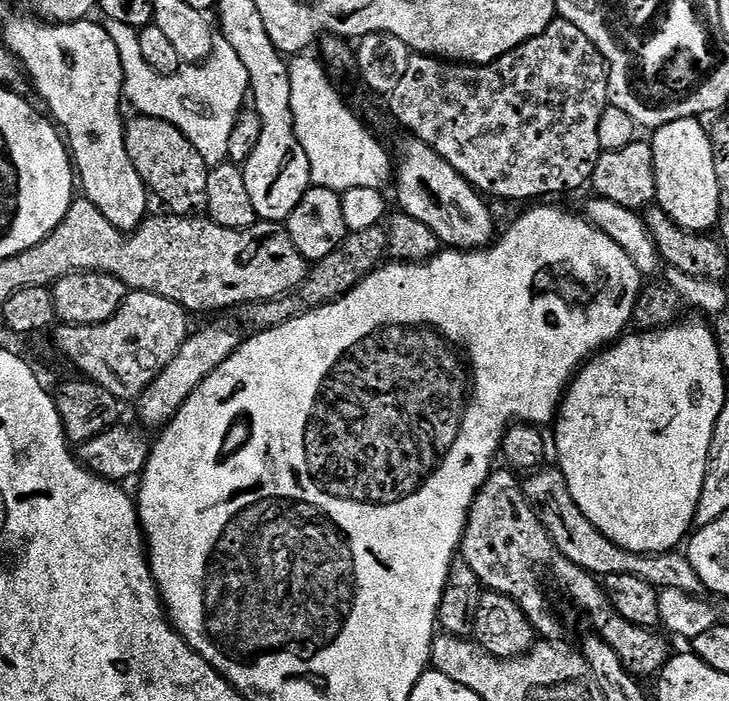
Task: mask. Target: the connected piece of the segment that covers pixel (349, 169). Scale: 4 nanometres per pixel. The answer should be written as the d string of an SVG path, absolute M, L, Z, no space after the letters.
M296 54L287 61L294 130L310 162L311 183L341 194L350 190L387 189L387 184L389 187L394 180L394 160L372 137L371 130L348 109L327 76L325 65L313 56Z

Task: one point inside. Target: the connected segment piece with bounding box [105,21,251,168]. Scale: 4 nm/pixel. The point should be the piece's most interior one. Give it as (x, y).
(203, 100)

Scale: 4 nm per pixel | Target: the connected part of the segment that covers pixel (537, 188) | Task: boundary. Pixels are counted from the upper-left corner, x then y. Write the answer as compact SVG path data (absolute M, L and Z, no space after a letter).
M554 19L550 22L550 26L546 26L546 30L542 34L538 34L534 38L527 40L522 46L518 46L514 50L510 50L502 58L498 58L489 64L462 64L459 62L449 62L439 59L435 56L425 56L423 54L413 54L410 58L410 66L406 66L406 74L402 77L402 82L398 82L398 87L394 89L392 95L387 97L386 104L392 111L392 116L408 131L415 139L426 142L426 146L430 146L435 152L446 162L450 162L450 166L454 166L454 170L458 170L458 174L462 174L462 178L466 178L468 183L476 189L477 192L485 197L493 198L497 196L500 200L532 200L528 202L536 202L539 196L556 196L559 192L576 192L579 188L587 189L592 183L592 175L594 174L594 166L598 166L598 158L602 151L602 114L609 108L607 96L607 80L608 80L608 64L602 58L602 54L598 50L598 46L594 46L594 42L590 42L590 38L586 38L586 34L582 34L582 30L578 30L578 26L574 26L574 22L569 20Z

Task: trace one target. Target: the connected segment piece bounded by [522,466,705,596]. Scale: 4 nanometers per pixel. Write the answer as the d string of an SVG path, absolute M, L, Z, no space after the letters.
M541 467L531 473L523 481L522 487L534 514L538 514L538 522L542 522L544 529L550 534L554 546L558 546L560 553L574 566L592 573L597 578L610 574L630 574L634 578L642 578L642 582L650 582L656 589L682 590L686 594L695 596L705 591L704 583L698 578L694 566L689 562L683 551L658 552L655 556L640 556L636 552L628 552L619 548L610 538L606 538L582 514L578 502L570 494L570 486L566 478L560 473L559 467Z

